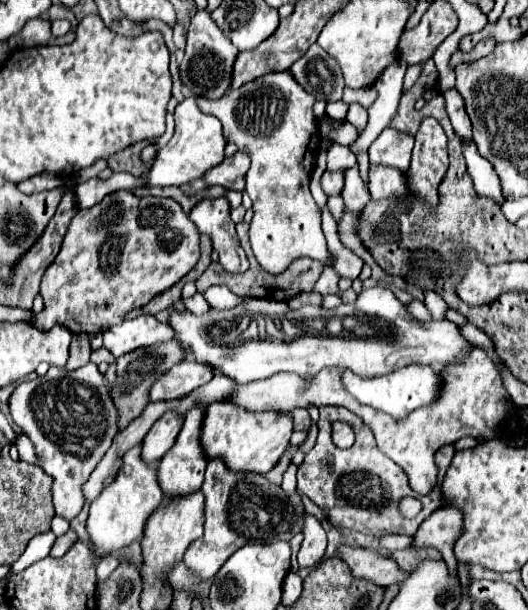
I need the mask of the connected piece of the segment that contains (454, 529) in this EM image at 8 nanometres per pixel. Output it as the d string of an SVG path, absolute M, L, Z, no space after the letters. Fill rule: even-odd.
M455 507L437 509L433 511L413 535L413 547L435 547L443 553L443 559L449 567L453 579L459 579L457 573L457 559L453 555L453 543L461 535L463 517L461 511Z

